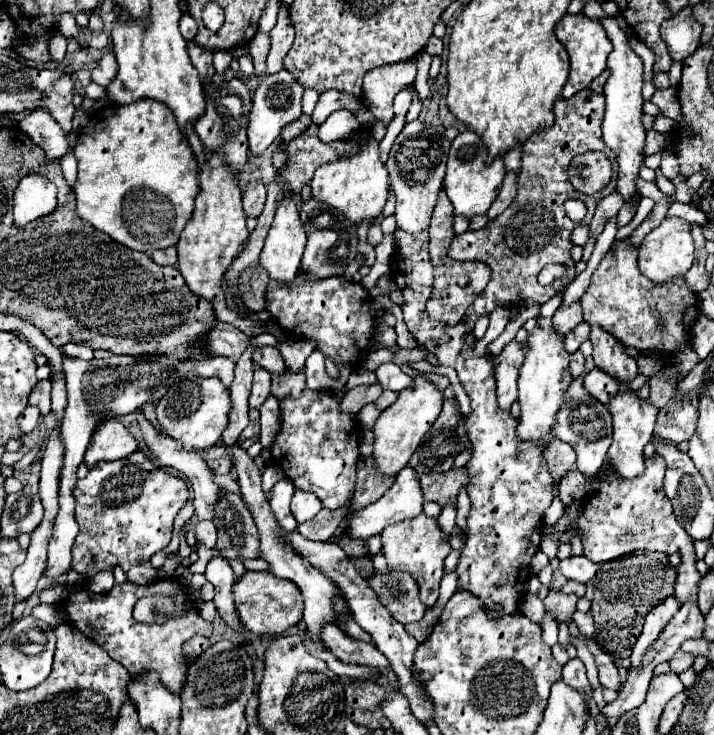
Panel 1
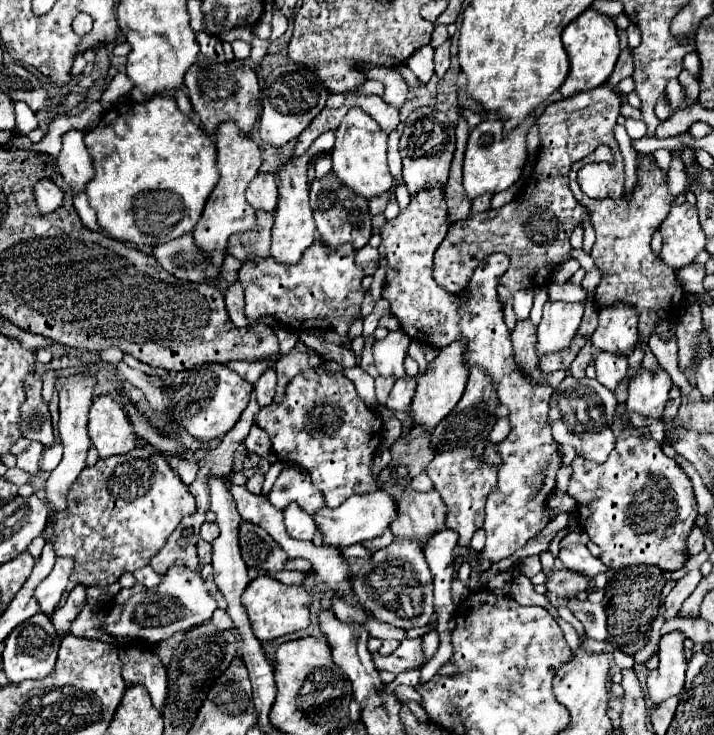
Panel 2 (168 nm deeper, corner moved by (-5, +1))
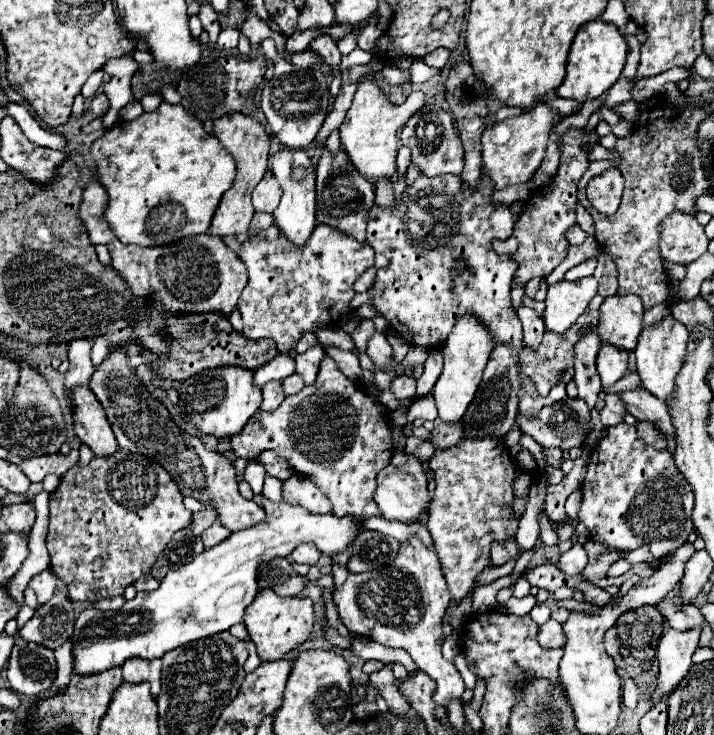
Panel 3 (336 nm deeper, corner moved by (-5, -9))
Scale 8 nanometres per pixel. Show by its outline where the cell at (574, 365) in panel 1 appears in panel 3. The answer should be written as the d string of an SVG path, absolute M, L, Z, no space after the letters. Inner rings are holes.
M597 332L585 334L585 338L581 338L575 348L575 378L573 380L577 382L579 398L585 400L585 404L591 410L597 404L599 392L603 390L597 368L595 368L595 358L599 348L601 348L601 340Z

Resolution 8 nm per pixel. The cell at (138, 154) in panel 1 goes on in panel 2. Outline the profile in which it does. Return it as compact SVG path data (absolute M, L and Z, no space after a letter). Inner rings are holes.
M153 96L145 102L115 104L101 116L101 122L85 134L85 146L93 158L95 170L85 192L89 206L97 214L99 226L111 238L135 244L141 250L189 234L201 216L207 196L219 180L215 168L215 142L189 116L179 112L175 98L171 96Z

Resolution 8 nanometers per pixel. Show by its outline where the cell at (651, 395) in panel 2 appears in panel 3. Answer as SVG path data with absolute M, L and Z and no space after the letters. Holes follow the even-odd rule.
M671 314L653 326L645 326L639 336L639 344L635 348L637 374L641 378L641 386L649 390L653 396L657 396L659 400L667 400L671 394L675 394L675 376L681 370L687 340L689 340L689 330Z

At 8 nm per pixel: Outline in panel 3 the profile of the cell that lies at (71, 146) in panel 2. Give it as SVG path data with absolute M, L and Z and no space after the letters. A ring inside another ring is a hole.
M91 182L83 190L83 204L79 208L79 214L87 226L91 242L105 244L109 248L113 258L113 268L121 274L123 280L127 280L133 298L147 302L145 308L135 310L137 320L147 324L147 326L133 328L133 338L139 342L141 348L147 348L157 356L169 354L167 348L169 340L163 338L163 334L167 334L165 312L173 316L195 314L195 312L221 312L223 316L229 316L229 312L235 310L237 300L247 284L247 268L237 258L237 254L223 244L219 236L211 236L211 234L187 236L173 244L155 246L155 248L125 246L123 242L117 240L117 236L113 236L109 224L103 218L107 198L109 196L105 188L99 182Z

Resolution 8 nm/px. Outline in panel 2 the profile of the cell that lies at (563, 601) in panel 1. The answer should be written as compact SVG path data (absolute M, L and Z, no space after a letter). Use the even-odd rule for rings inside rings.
M553 570L549 572L545 586L549 594L569 600L569 598L577 598L579 592L589 588L589 578L581 576L579 572L571 572L571 570Z

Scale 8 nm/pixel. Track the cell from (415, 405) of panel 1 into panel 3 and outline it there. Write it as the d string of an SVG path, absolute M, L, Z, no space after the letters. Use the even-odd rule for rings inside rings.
M467 314L457 320L457 324L453 326L453 332L449 334L445 348L443 348L443 356L445 356L443 374L439 376L439 380L433 388L433 398L437 402L439 418L443 422L461 420L461 416L469 408L469 404L481 384L481 376L485 370L485 364L489 362L493 348L495 348L495 340L491 336L491 332L487 332L487 328L477 320L477 316Z

